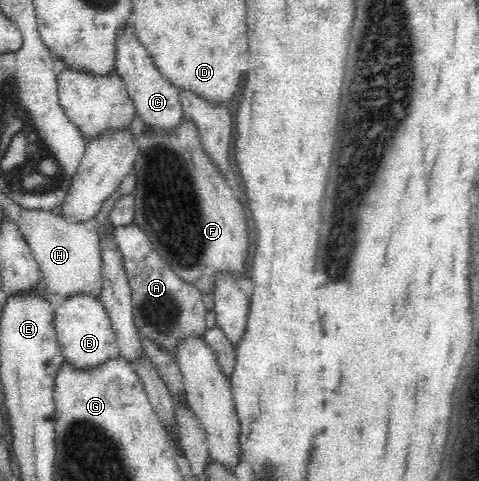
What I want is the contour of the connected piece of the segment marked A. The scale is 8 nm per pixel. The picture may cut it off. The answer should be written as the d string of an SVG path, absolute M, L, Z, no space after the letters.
M136 224L123 225L113 231L113 238L117 250L121 252L123 258L123 269L131 289L133 317L135 327L139 330L141 338L145 338L163 350L167 350L173 361L176 361L176 351L178 345L187 338L203 338L207 331L205 324L205 312L207 308L203 304L202 294L193 284L183 281L177 274L165 263L165 260L155 251L152 241L147 234Z

